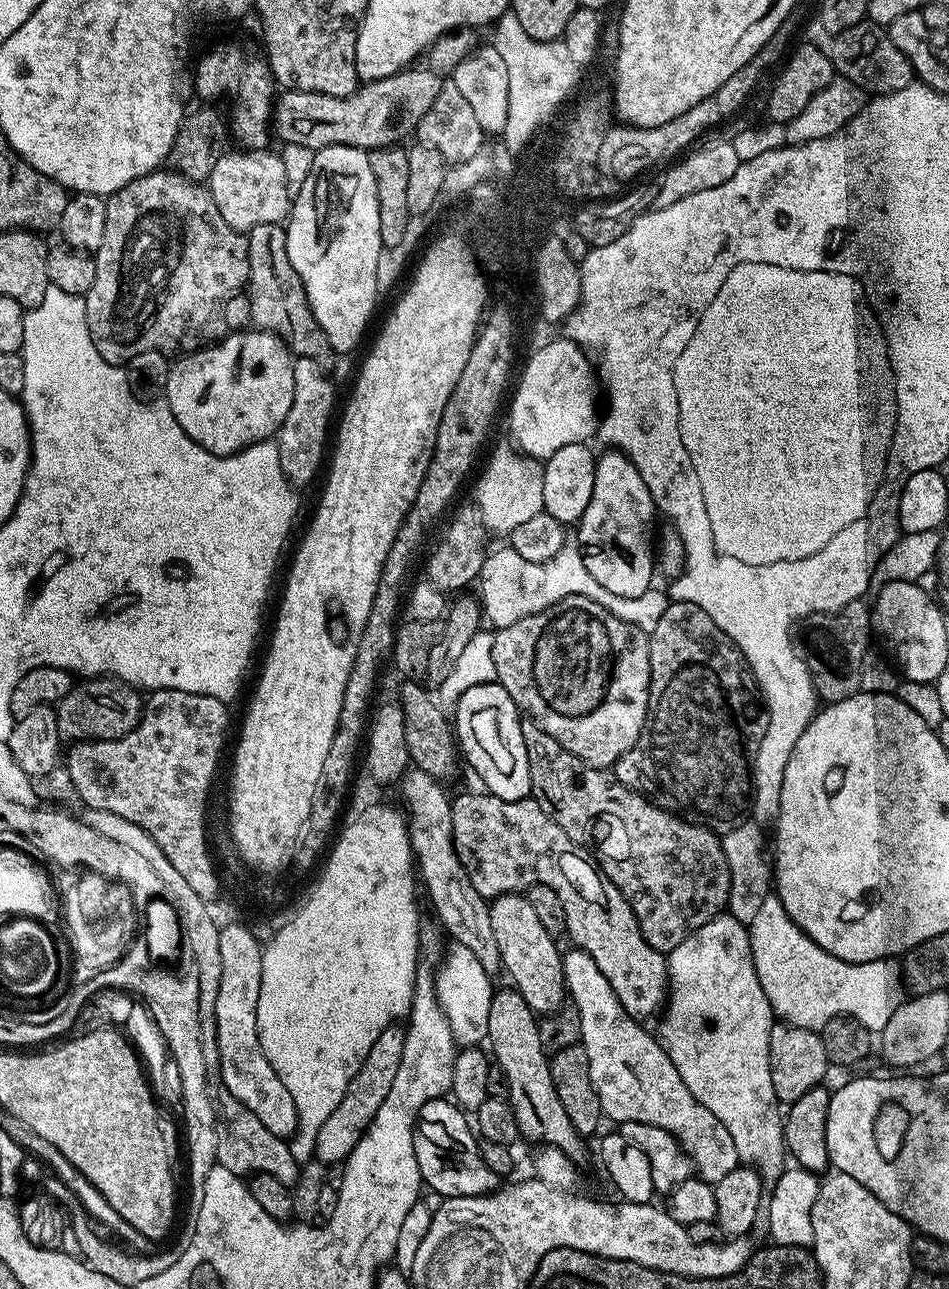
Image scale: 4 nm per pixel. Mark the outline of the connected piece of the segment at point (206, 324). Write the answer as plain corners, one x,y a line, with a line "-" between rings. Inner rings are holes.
157,170
151,172
149,176
138,178
130,182
122,190
112,193
107,197
106,206
106,234
102,237
102,246
94,253
96,261
96,273
94,274
94,286
90,286
87,296
84,297
86,306
86,326
98,354
106,362
117,366
127,365
138,354
146,350
158,350
165,354
187,354
189,352
198,352
210,344
217,343
225,335
224,327
224,304
235,294
241,291
248,283
248,271
250,262
248,261
248,237
243,232
236,231
222,218
218,206
214,206
214,198
208,192
203,183
188,180
178,172
171,170
-
173,256
176,259
176,265
172,268
172,273
168,276
168,285
164,288
164,297
160,300
160,305
156,308
156,260
168,260

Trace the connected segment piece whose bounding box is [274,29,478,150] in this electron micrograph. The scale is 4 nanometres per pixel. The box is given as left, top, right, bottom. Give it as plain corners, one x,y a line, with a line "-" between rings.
456,29
447,36
440,36
428,51
421,53
411,64
395,72
392,76
381,76
379,80
369,80
356,89
356,93
346,98
317,92
297,92
284,90
279,93
274,104
274,132
281,136
284,144
297,144
313,150
371,150
373,148
390,148
399,145
400,140
415,133
418,122
434,106
434,98
444,88
457,64
464,61
477,45
477,33
473,29

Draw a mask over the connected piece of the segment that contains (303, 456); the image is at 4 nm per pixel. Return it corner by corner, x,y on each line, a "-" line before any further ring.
293,359
294,366
294,402
290,402
290,414
282,422
274,442
278,446
278,458
282,458
282,474
286,474
288,483
293,486
308,484
320,472
320,463
325,463
324,443
329,443
328,423
332,420
332,407
336,404
336,388
327,376
325,369
316,360

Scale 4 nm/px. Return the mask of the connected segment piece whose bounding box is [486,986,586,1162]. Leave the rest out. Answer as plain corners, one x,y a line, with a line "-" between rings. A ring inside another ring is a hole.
497,987
492,993
490,1026
488,1027
486,1044
495,1063
500,1064
505,1072
506,1082
509,1084
507,1101
514,1110
514,1118
518,1118
520,1135
525,1141
527,1139
537,1140
537,1145
562,1150
562,1154
566,1154
573,1162
580,1162
584,1156
586,1140
585,1137
576,1133
570,1118
566,1115
566,1110
562,1110
562,1102
558,1102
558,1094
554,1090
554,1078
550,1074
550,1056
542,1046
542,1038
538,1038
540,1026
537,1013
533,1012
530,1006
526,1006
526,998
522,998
522,994
516,991
515,987
507,987

